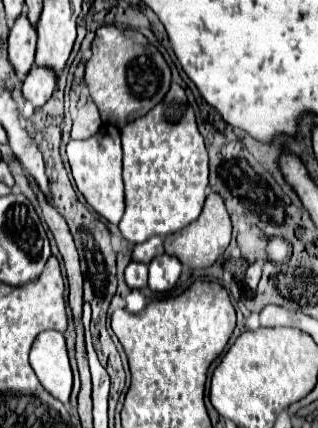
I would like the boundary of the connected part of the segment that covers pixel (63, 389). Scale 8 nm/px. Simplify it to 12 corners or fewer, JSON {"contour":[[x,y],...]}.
{"contour":[[40,332],[30,366],[40,384],[68,404],[72,370],[64,336]]}

